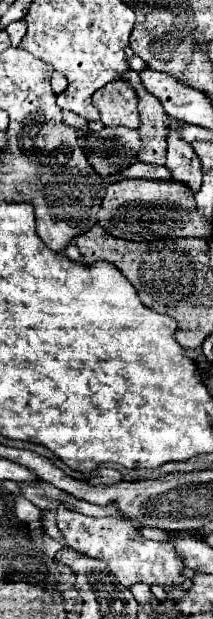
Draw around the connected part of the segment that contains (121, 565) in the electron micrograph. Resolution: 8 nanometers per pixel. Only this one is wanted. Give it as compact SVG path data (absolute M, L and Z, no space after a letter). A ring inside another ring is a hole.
M62 504L58 506L56 520L58 520L58 528L70 548L74 548L76 552L82 552L84 556L90 556L94 560L106 562L110 566L112 574L118 576L126 588L132 588L136 582L144 582L148 586L160 584L162 588L166 588L166 586L180 586L186 580L186 576L182 574L186 564L178 556L174 544L146 540L140 536L138 528L134 528L126 520L120 520L116 516L92 518L92 516L84 516L80 512L68 510Z

